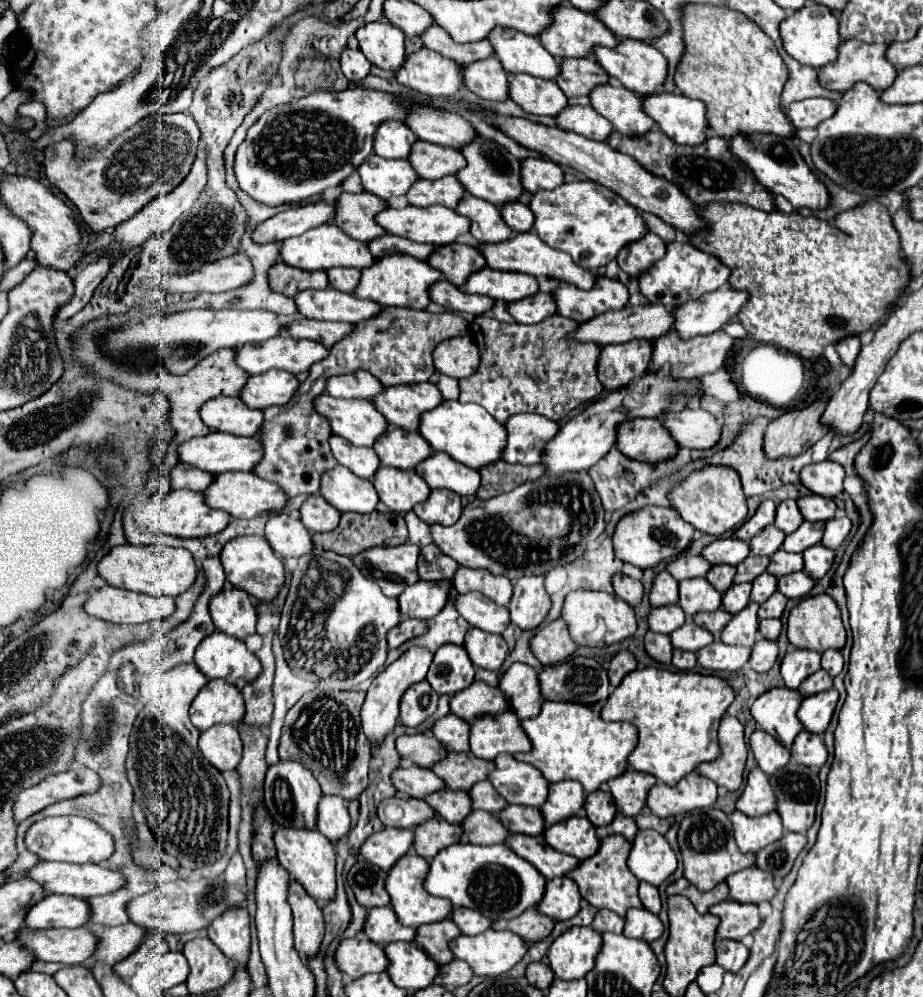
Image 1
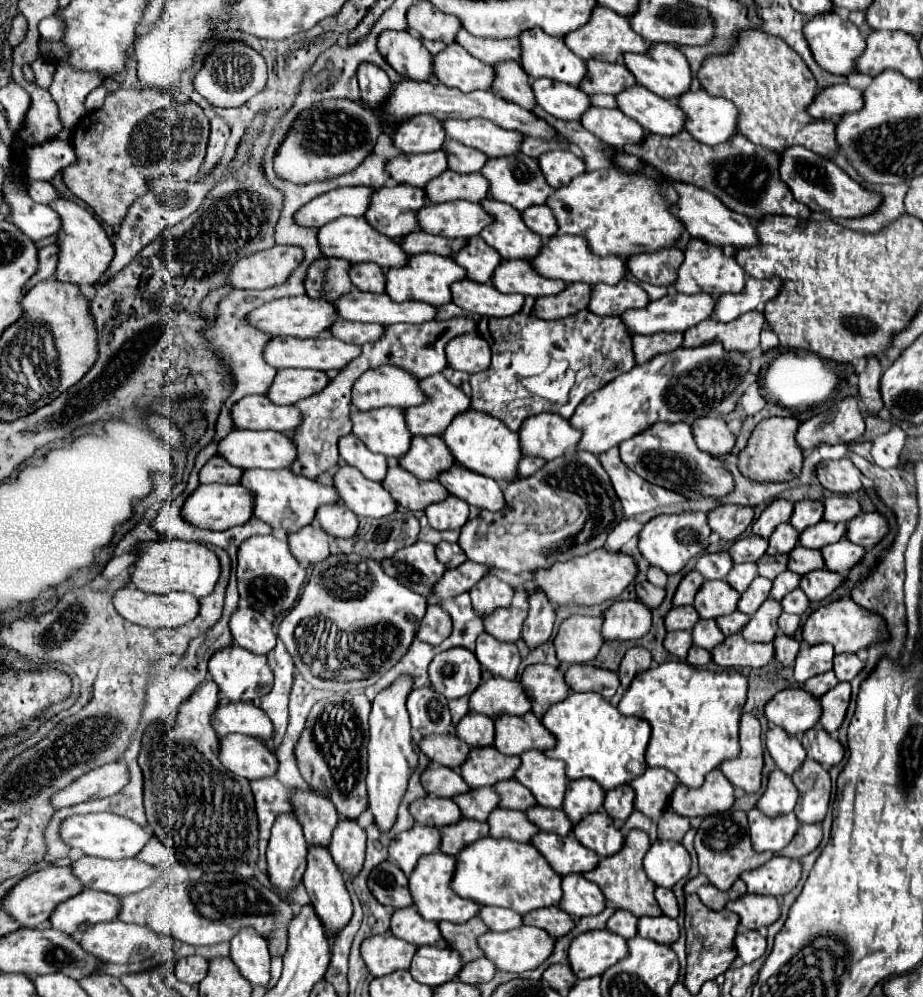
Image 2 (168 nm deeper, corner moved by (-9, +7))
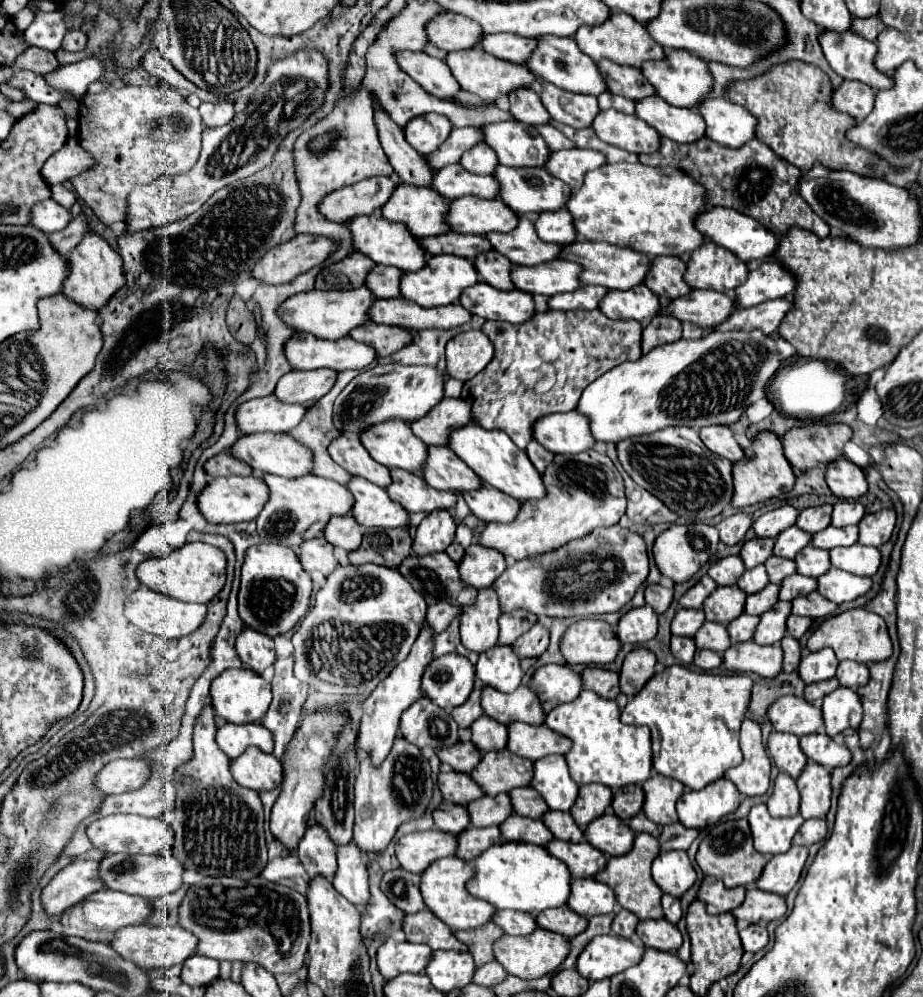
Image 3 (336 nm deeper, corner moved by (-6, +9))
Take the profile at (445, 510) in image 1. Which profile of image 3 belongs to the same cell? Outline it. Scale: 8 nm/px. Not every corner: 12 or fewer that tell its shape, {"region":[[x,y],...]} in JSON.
{"region":[[432,511],[418,525],[412,553],[446,551],[456,533],[448,511]]}

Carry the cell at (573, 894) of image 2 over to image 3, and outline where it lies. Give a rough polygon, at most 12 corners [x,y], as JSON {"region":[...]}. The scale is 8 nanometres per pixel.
{"region":[[596,879],[572,881],[566,905],[584,917],[608,915],[616,897]]}

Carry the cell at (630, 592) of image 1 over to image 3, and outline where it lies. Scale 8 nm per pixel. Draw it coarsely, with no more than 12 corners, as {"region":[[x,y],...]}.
{"region":[[662,585],[646,587],[646,603],[664,613],[674,597],[674,589]]}

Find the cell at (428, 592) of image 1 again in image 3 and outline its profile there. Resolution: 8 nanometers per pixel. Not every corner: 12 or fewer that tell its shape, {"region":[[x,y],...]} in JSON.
{"region":[[470,545],[460,561],[462,581],[490,587],[506,569],[504,555]]}

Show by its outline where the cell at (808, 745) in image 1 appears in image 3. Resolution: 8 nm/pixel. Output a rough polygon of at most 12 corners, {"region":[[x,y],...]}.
{"region":[[826,733],[802,737],[800,749],[826,769],[852,759]]}

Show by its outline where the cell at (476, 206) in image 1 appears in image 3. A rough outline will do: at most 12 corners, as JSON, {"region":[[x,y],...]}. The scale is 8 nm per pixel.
{"region":[[534,225],[486,235],[514,265],[558,259],[562,247],[544,243]]}

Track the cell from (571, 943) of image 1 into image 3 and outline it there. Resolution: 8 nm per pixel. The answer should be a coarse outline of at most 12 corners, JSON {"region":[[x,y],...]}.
{"region":[[618,935],[594,937],[578,957],[590,981],[640,963],[644,945]]}

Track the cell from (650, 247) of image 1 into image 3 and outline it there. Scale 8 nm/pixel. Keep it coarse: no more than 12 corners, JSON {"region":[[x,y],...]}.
{"region":[[654,257],[644,285],[660,297],[684,297],[684,281],[680,257]]}

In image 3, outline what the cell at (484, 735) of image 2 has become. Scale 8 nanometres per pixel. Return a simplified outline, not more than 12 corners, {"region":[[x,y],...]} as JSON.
{"region":[[478,719],[472,743],[482,753],[500,751],[508,743],[508,727]]}

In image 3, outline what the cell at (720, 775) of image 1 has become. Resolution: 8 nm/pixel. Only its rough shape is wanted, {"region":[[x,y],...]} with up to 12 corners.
{"region":[[744,719],[744,761],[726,771],[746,797],[770,787],[770,757],[758,723]]}

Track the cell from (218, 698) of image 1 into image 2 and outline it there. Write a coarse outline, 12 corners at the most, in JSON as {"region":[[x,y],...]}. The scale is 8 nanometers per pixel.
{"region":[[251,701],[219,703],[211,725],[219,737],[273,737],[269,717]]}

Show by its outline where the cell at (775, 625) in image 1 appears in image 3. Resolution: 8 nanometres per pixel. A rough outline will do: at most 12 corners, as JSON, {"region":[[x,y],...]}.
{"region":[[792,615],[788,635],[800,639],[814,623],[812,617]]}

